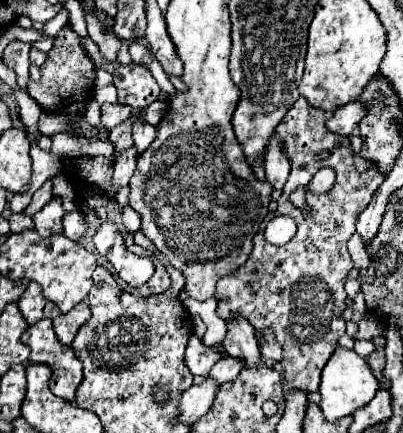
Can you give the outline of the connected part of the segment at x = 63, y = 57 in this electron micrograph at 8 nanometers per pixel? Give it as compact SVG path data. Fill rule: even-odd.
M66 25L54 39L54 47L48 51L48 57L44 61L44 65L40 67L42 77L38 81L30 81L28 83L28 93L30 97L36 99L36 103L50 111L50 113L68 113L74 115L82 129L78 135L84 137L96 137L96 133L90 129L90 125L84 119L84 111L86 111L86 103L92 99L92 93L86 93L92 89L92 81L94 81L94 65L90 61L90 57L86 55L86 51L80 45L80 37L72 31L70 25Z

